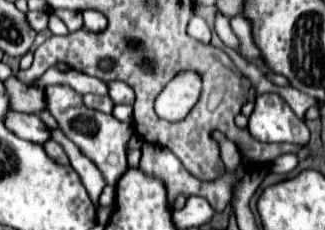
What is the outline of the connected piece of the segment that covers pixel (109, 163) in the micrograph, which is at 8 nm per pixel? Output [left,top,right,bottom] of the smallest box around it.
[47,87,133,185]

